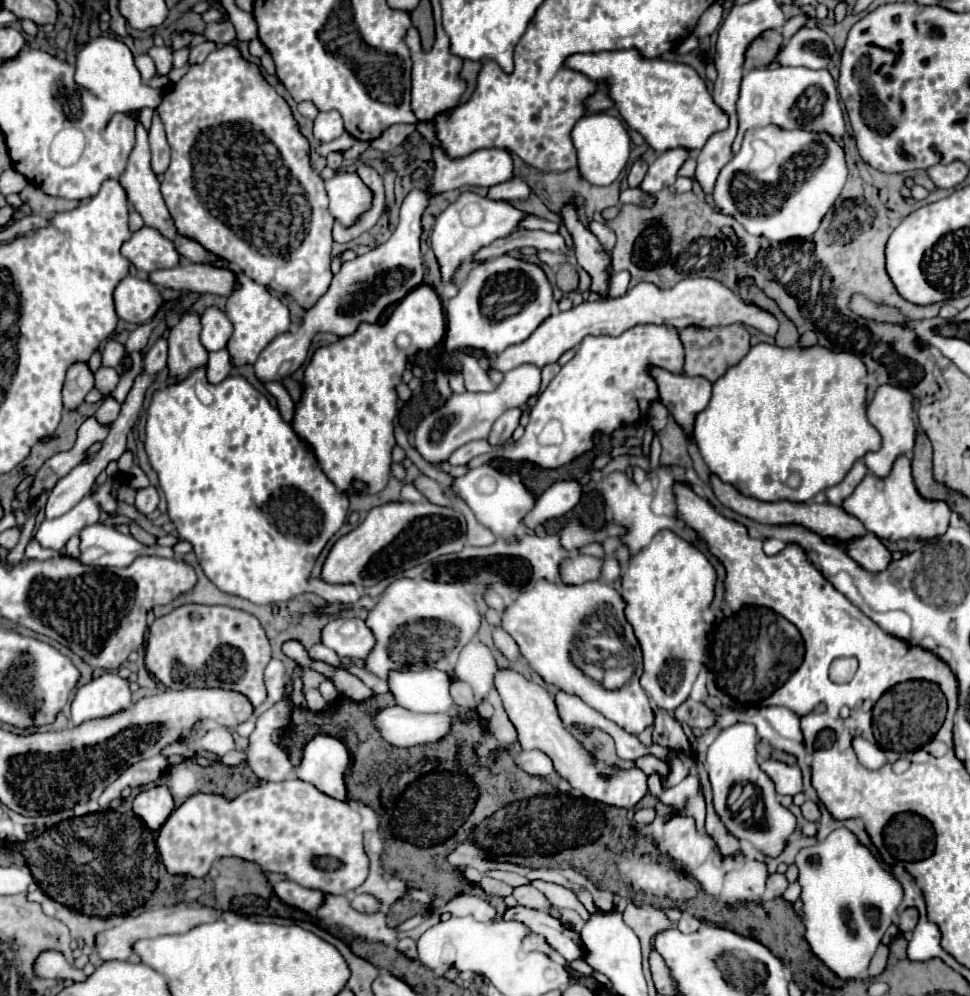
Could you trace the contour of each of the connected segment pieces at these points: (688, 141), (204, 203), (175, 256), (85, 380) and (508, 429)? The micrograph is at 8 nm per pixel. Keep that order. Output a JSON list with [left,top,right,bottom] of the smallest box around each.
[[565,50,729,154],[157,46,333,308],[121,226,179,274],[63,362,93,410],[487,408,521,444]]

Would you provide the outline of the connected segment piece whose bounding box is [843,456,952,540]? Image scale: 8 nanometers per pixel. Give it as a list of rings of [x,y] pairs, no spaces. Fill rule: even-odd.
[[[899,456],[887,478],[879,478],[869,472],[863,478],[863,482],[855,488],[855,492],[843,502],[843,510],[859,518],[865,524],[867,532],[873,532],[875,536],[887,540],[901,540],[909,536],[929,540],[933,536],[941,536],[947,532],[952,514],[952,510],[945,502],[925,500],[919,496],[917,490],[913,490],[909,456]]]

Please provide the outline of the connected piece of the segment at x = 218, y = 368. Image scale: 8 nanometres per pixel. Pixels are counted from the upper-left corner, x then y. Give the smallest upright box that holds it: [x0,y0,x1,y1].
[207,350,231,384]

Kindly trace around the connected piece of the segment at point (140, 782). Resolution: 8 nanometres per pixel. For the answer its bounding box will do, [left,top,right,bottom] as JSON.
[99,756,169,810]

